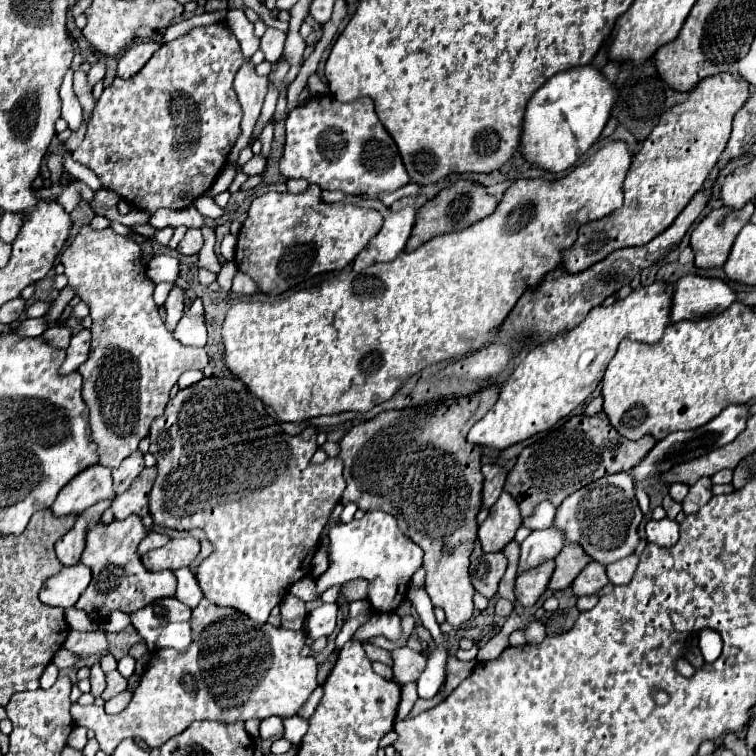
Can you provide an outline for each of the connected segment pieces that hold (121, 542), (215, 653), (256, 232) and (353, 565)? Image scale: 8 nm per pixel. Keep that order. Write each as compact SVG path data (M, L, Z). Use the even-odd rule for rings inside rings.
M130 515L124 521L114 519L108 525L104 525L102 519L98 519L94 521L94 525L90 525L86 535L86 549L82 553L80 563L92 569L92 581L80 595L76 607L86 611L96 623L106 619L114 609L124 613L134 613L156 599L174 597L176 577L172 571L160 571L160 573L152 573L148 569L144 571L144 565L136 549L146 535L148 529L142 525L142 519L138 515Z
M202 599L198 607L192 611L192 645L178 653L176 649L158 649L152 653L148 667L142 675L140 685L136 687L132 701L128 707L118 715L104 713L104 707L98 705L74 705L70 708L73 723L92 729L100 743L100 749L106 755L112 755L118 743L126 737L140 737L148 743L148 747L162 747L168 739L180 735L184 729L190 727L194 721L214 719L214 721L248 721L248 719L266 719L272 715L278 717L292 717L298 709L306 703L310 693L318 687L316 671L318 665L314 657L300 657L300 649L304 647L306 635L286 631L264 623L262 627L256 621L250 621L244 613L238 613L230 607L218 607L212 601Z
M310 185L310 189L300 195L292 195L288 191L286 193L272 191L252 201L248 217L238 233L234 261L242 273L254 279L254 283L264 295L280 295L314 275L340 271L346 265L350 265L356 259L356 255L366 247L366 243L380 231L382 221L384 219L376 209L366 209L352 203L324 203L318 185Z
M368 511L360 521L340 523L330 529L330 567L316 581L318 593L326 587L344 585L350 579L368 581L368 601L376 611L392 613L404 599L412 575L422 567L422 549L410 541L400 529L398 521L384 511Z

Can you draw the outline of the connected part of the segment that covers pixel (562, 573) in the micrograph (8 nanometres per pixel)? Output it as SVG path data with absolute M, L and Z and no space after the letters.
M566 543L560 555L556 557L556 571L548 583L548 589L558 591L572 585L572 581L578 577L578 573L590 563L592 559L584 553L584 549L576 543Z

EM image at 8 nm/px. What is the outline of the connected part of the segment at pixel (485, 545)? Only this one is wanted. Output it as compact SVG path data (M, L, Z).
M508 493L490 507L488 519L478 529L478 539L484 553L500 553L514 539L518 527L522 525L522 515L518 503Z

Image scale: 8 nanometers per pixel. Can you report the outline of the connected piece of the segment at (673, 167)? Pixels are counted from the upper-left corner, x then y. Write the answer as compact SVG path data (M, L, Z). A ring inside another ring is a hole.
M730 71L706 77L690 91L684 103L674 105L664 117L660 117L660 123L652 129L642 143L640 153L632 159L630 171L624 179L624 205L608 217L580 227L576 243L564 253L564 267L568 273L588 269L616 249L646 245L672 225L702 187L724 151L730 139L732 119L750 95L748 87L750 83L746 79L740 75L736 77Z

